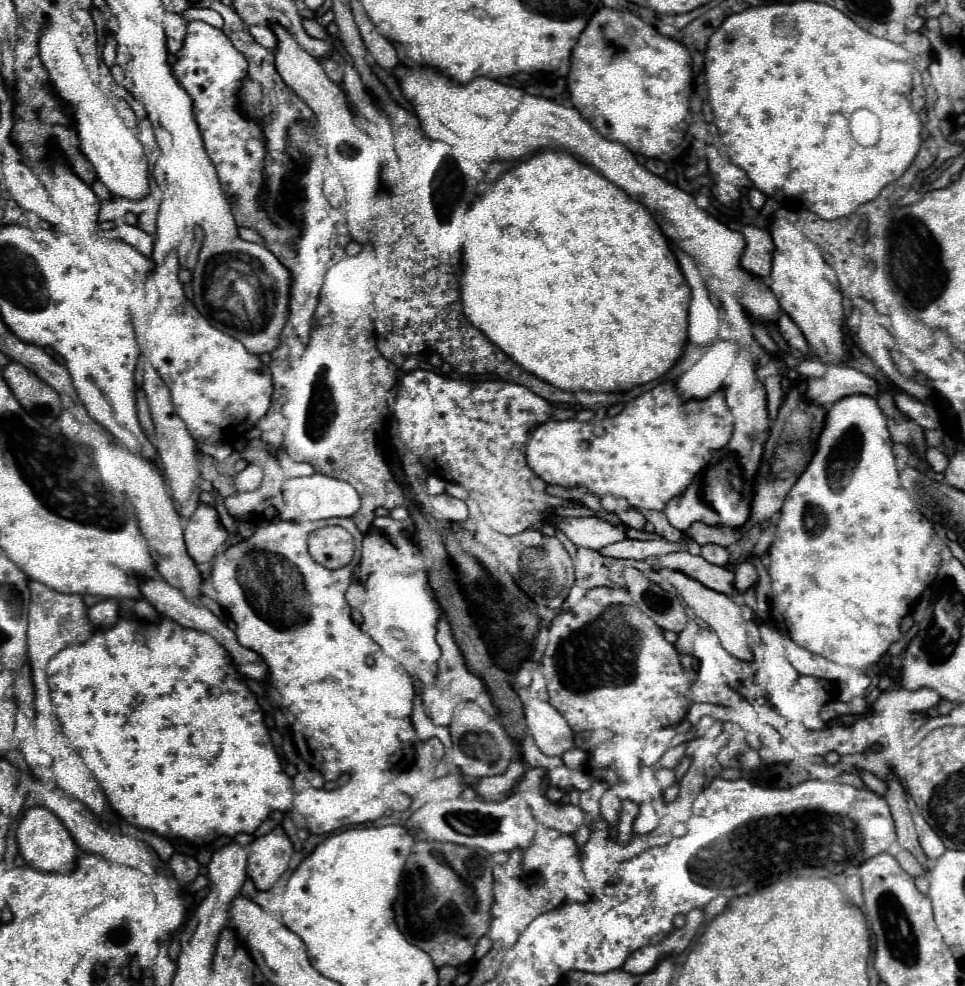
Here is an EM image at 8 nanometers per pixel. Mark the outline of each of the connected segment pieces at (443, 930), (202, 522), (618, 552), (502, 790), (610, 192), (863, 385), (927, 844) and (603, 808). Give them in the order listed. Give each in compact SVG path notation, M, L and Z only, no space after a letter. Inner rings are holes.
M418 840L406 860L400 894L394 902L396 924L408 942L430 954L436 968L472 960L480 928L490 920L492 864L468 846Z
M200 504L192 518L184 524L184 540L190 558L196 564L210 562L216 556L218 546L222 546L228 538L226 528L218 520L218 512L214 506Z
M654 538L654 540L620 540L614 542L606 548L600 550L600 554L604 556L612 556L612 558L632 558L632 560L650 560L654 556L664 556L670 552L678 552L686 546L684 540L680 542L666 542L662 538Z
M516 758L516 760L510 762L510 766L508 766L508 770L504 774L482 778L476 784L476 794L486 802L500 802L514 790L516 780L520 780L524 770L526 770L524 762Z
M546 149L539 151L538 154L532 154L530 158L521 161L516 168L502 174L496 182L486 180L486 172L490 170L492 162L472 162L472 164L478 164L480 170L484 172L476 189L485 189L487 185L490 186L488 190L476 190L476 202L458 204L448 224L444 224L446 228L444 236L458 236L462 240L462 248L464 245L464 270L460 278L460 292L462 292L462 310L468 316L468 320L480 332L484 332L498 348L502 348L502 352L508 354L516 364L520 364L524 370L532 372L534 376L542 378L544 382L558 386L560 390L616 392L616 390L628 390L632 386L640 386L664 376L682 354L682 348L686 342L690 288L680 272L678 260L674 260L674 252L670 250L668 240L656 228L650 214L638 202L630 200L610 180L606 180L596 170L578 162L572 154L562 150ZM464 230L470 230L466 236L466 244L463 240Z
M844 364L828 366L824 378L806 380L806 396L818 406L830 406L840 398L852 396L852 394L876 396L876 392L878 392L876 380Z
M916 812L914 816L914 824L916 824L916 830L918 830L918 836L920 836L920 842L922 842L922 850L924 854L932 860L936 860L938 856L942 856L946 852L942 840L938 838L938 834L934 834L934 830L928 826L928 822Z
M608 788L600 800L600 814L602 818L610 824L616 826L618 818L620 818L620 810L622 810L622 800L612 792L612 788Z

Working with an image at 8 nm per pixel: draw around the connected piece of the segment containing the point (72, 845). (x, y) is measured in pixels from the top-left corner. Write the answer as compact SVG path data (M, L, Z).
M32 806L24 812L20 826L16 830L16 839L19 854L24 856L24 860L34 866L34 870L42 872L70 872L76 864L78 856L78 846L70 832L64 828L64 824L48 810L42 806Z

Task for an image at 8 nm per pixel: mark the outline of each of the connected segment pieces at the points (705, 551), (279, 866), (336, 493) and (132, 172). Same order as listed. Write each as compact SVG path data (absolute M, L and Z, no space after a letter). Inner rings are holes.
M706 544L706 546L702 546L702 558L704 558L704 560L708 560L710 564L726 566L726 562L728 562L728 550L726 550L724 546Z
M282 826L256 838L246 846L248 852L248 876L258 890L272 888L278 878L288 870L288 862L294 854L294 846Z
M312 474L304 478L290 478L282 484L284 502L292 520L324 520L324 518L352 518L360 510L360 496L344 480L330 478L326 474Z
M44 28L38 40L40 44L40 58L50 74L50 82L54 84L56 92L74 106L74 120L76 130L80 136L80 148L84 156L92 162L98 180L114 194L122 198L144 198L148 194L148 162L146 156L138 150L138 156L132 146L136 146L134 132L124 124L124 120L116 114L114 106L108 98L96 88L92 82L74 40L62 28Z

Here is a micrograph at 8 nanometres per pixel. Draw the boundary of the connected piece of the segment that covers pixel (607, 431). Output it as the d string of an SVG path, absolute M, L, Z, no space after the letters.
M662 382L656 388L644 392L616 416L606 416L598 424L604 426L604 434L596 436L592 422L580 420L548 420L536 426L526 446L528 466L548 484L560 486L584 486L596 496L612 494L626 498L630 506L640 510L664 510L666 504L680 496L694 480L694 476L710 462L712 450L724 448L732 438L734 418L726 406L724 390L720 388L706 400L684 400L674 382Z

